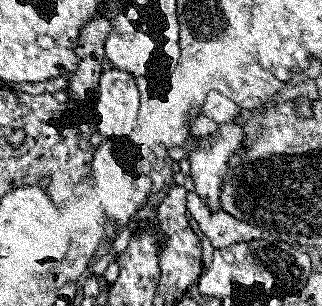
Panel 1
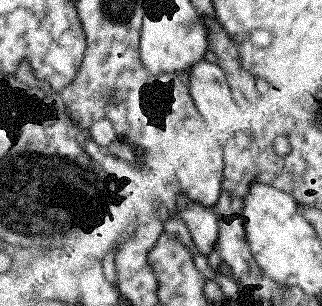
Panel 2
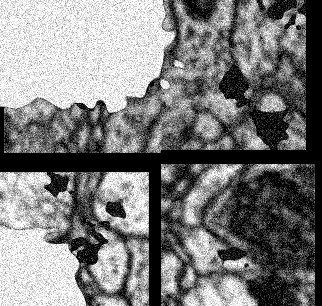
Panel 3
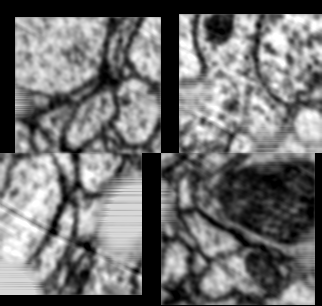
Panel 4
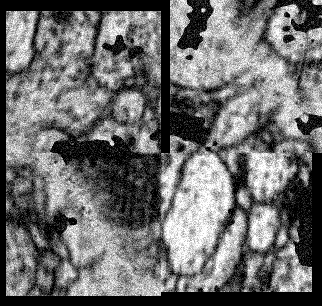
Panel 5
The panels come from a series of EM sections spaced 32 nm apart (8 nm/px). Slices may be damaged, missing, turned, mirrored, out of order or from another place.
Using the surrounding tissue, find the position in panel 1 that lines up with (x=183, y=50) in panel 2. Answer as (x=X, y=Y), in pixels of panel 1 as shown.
(x=134, y=58)

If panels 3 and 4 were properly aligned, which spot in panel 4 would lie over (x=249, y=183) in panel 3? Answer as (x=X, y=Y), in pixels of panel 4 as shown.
(x=237, y=173)

